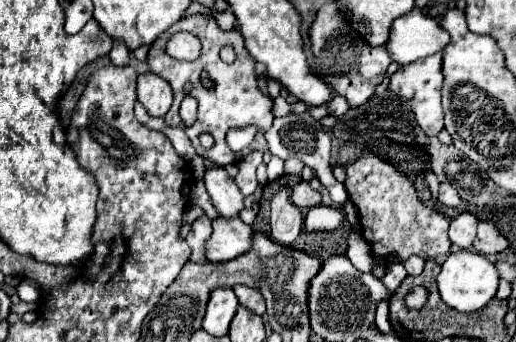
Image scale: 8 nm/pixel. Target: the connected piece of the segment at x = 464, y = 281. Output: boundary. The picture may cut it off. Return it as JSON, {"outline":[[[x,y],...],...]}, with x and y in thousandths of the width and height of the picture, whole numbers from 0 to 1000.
{"outline":[[[888,728],[864,751],[845,822],[849,822],[849,845],[853,845],[853,863],[864,892],[872,892],[884,909],[911,915],[911,909],[934,904],[961,863],[965,816],[969,816],[969,804],[957,787],[953,763],[946,763],[942,751],[934,751],[922,734],[907,734],[907,728],[891,734]]]}

